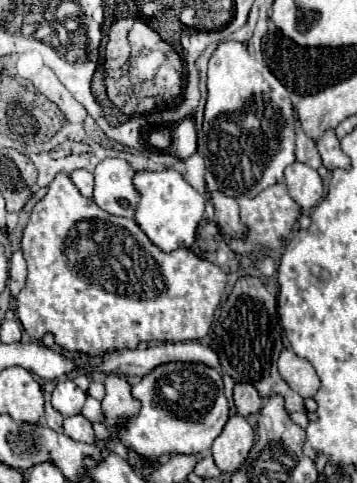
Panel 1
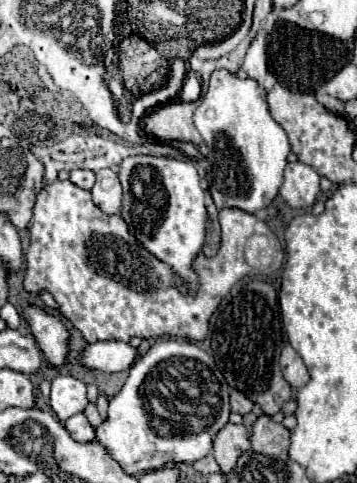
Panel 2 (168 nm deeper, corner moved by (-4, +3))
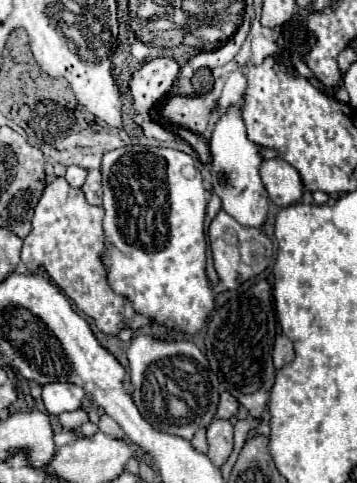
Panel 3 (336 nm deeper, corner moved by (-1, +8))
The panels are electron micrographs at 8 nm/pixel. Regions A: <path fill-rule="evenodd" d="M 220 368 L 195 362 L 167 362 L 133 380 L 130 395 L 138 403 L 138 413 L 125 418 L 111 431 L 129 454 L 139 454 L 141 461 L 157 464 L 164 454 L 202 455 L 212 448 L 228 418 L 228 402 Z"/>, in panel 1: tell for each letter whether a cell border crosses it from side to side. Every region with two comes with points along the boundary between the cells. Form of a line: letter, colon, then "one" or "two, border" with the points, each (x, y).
A: one

